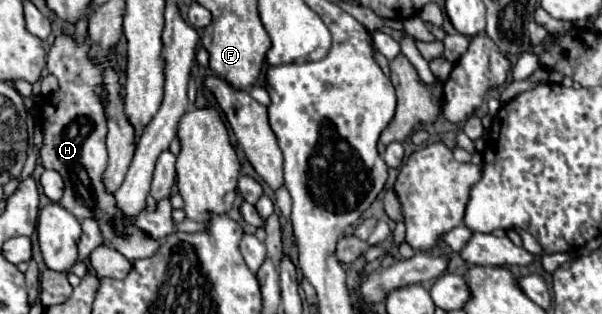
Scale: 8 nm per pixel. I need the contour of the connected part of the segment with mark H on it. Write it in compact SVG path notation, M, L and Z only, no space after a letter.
M58 36L48 52L48 70L56 76L58 90L46 96L42 104L44 144L40 150L40 160L44 168L56 170L64 180L64 196L60 204L76 218L94 218L100 226L104 244L118 250L130 262L136 262L154 256L162 242L140 230L134 220L118 208L114 194L106 190L102 176L108 168L108 130L104 104L94 94L94 88L102 84L102 72L98 72L86 54L88 42L84 46L76 46L70 36Z

